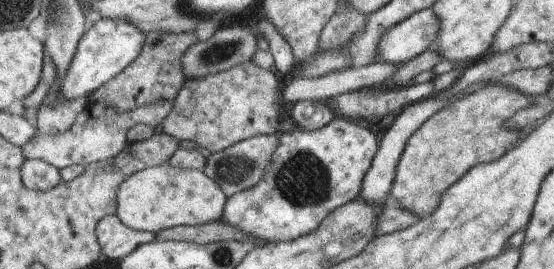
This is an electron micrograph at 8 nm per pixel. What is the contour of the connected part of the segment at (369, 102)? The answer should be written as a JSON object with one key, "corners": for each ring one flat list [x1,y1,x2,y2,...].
{"corners":[[441,59,441,63,431,67,431,79,423,83,409,83,407,87,397,87,397,89,365,89,359,93,347,93,341,95,337,101,331,101,331,107,337,111,339,117,347,119,361,119,361,117,375,117,381,119,387,113,401,111,403,107,429,99,435,95,435,79,441,77,443,73,449,73,455,67,455,63]]}

